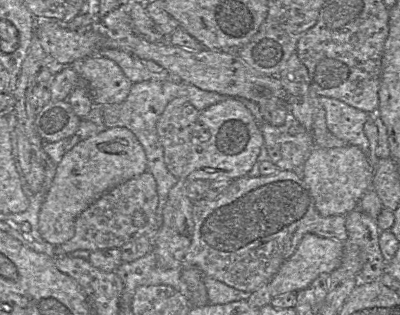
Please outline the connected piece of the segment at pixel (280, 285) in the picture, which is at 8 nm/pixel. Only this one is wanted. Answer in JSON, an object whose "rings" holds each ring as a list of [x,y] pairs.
{"rings":[[[312,233],[306,234],[297,250],[282,264],[278,272],[268,283],[272,298],[289,292],[298,292],[308,288],[322,273],[330,274],[341,265],[344,242],[337,239],[322,238]]]}

